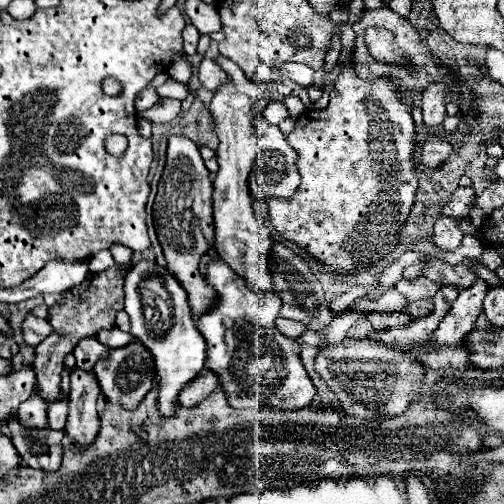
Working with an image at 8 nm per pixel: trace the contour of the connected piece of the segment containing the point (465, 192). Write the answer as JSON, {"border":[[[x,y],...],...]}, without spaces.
{"border":[[[474,185],[470,187],[460,187],[454,191],[454,195],[450,197],[450,201],[444,205],[442,215],[450,215],[450,217],[466,217],[472,207],[474,207],[474,199],[476,199],[476,191]]]}

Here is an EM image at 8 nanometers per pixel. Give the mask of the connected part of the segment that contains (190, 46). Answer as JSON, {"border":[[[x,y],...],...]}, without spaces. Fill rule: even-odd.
{"border":[[[186,25],[186,29],[182,31],[182,37],[184,37],[184,51],[186,51],[186,55],[194,55],[196,47],[198,47],[198,39],[200,39],[198,29],[194,25]]]}

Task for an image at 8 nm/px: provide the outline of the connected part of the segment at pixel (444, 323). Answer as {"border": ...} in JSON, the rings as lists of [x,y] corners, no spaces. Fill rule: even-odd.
{"border":[[[476,279],[474,285],[462,289],[458,299],[454,299],[450,311],[440,321],[438,329],[434,331],[434,339],[438,343],[458,345],[460,339],[474,329],[478,315],[482,313],[482,303],[488,291],[488,283],[484,279]]]}

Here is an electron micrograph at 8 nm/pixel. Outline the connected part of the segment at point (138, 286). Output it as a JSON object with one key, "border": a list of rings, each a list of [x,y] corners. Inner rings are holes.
{"border":[[[140,259],[124,279],[124,311],[130,315],[130,333],[140,339],[156,359],[156,381],[160,385],[160,415],[168,417],[174,411],[178,393],[184,383],[192,381],[206,363],[206,341],[196,329],[188,295],[180,281],[162,265],[150,259]]]}

